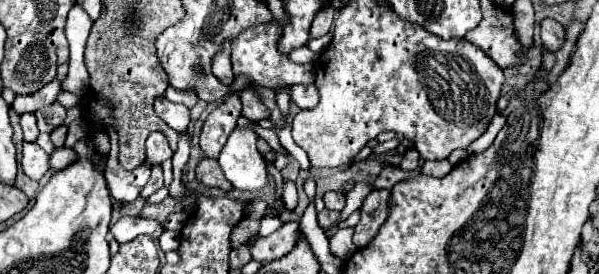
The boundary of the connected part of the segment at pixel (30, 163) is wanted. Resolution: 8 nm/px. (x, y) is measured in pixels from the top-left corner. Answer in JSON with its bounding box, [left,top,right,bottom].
[23,142,49,180]

